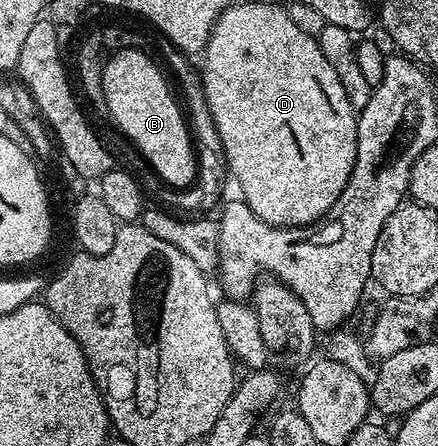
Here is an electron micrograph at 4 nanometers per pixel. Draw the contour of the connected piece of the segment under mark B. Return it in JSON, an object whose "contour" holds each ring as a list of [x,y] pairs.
{"contour":[[[140,49],[113,52],[103,62],[102,91],[106,103],[112,105],[114,119],[120,121],[128,140],[136,146],[160,181],[168,187],[187,187],[197,180],[197,154],[186,117],[181,102],[174,96],[169,78],[164,78],[160,74],[161,66],[156,66],[144,53]]]}

